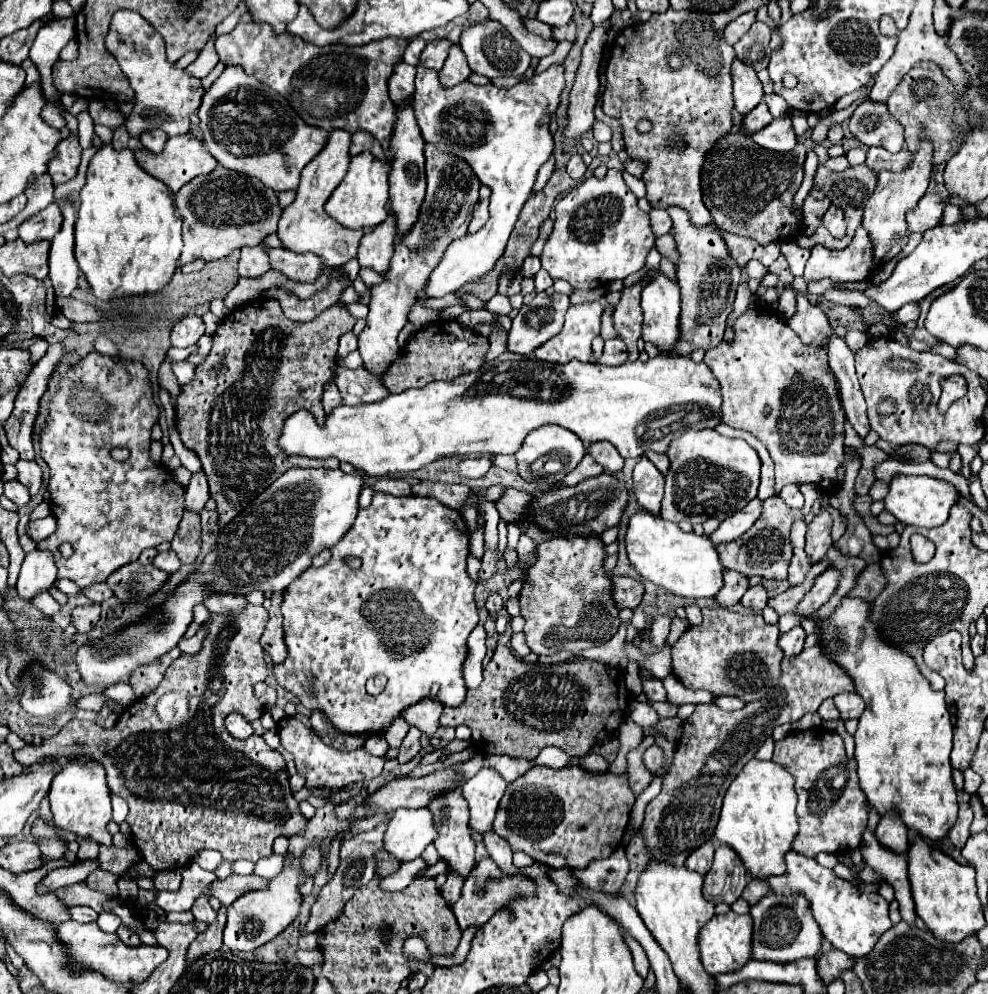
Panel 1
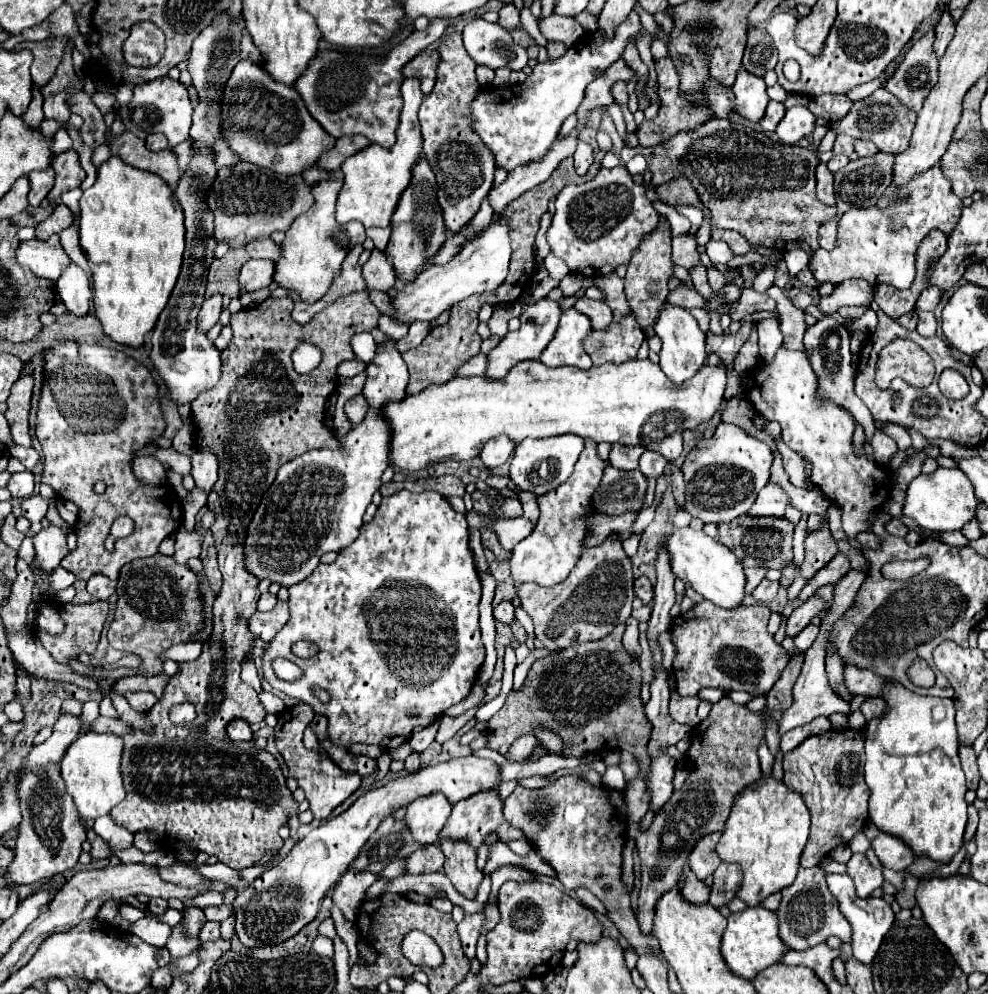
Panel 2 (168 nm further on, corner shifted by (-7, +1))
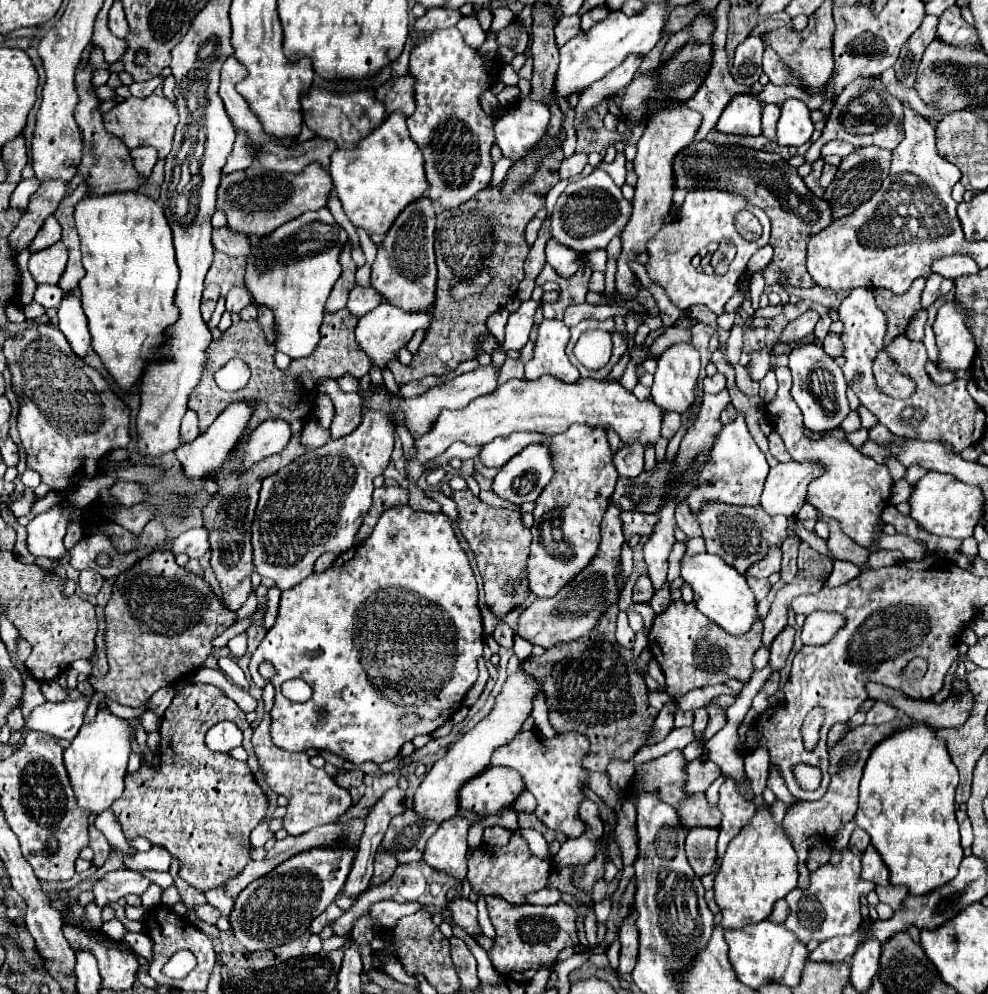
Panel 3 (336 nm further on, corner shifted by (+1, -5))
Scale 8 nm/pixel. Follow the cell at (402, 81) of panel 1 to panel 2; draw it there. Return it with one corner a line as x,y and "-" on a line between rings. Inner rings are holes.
407,78
401,86
401,96
403,96
403,112
400,115
395,144
391,148
369,146
365,150
353,154
349,160
345,160
341,164
345,182
339,192
339,200
337,200
337,220
339,222
357,220
357,222
365,224
365,228
391,224
391,216
397,208
397,202
399,202
403,190
409,186
411,170
417,164
419,156
423,154
423,148
421,148
423,140
421,140
421,130
419,130
419,120
417,120
417,110
423,100
419,80

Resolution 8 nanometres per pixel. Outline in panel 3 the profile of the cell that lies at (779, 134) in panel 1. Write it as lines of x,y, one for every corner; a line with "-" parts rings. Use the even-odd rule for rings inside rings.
787,100
781,108
781,118
777,124
777,144
781,146
801,146
809,142
813,134
813,122
809,108
801,100

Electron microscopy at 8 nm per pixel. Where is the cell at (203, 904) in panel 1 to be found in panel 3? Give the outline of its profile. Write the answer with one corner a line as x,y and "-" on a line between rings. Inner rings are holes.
203,904
203,906
197,906
195,908
195,914
199,920
207,922
207,924
215,924
219,918
221,918
221,912
209,904

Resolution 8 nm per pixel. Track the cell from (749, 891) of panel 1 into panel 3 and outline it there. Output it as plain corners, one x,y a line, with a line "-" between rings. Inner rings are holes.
777,900
775,902
775,908
773,908
773,912
769,914
769,920
771,922
785,922
785,918
787,918
787,914
789,914
789,906
787,906
787,902
785,900

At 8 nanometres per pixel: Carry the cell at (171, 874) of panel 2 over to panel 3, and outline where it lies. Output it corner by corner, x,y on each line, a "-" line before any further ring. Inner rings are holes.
113,870
107,872
93,888
95,894
95,904
105,908
115,904
125,894
143,894
151,886
151,880
147,880
141,872
135,870

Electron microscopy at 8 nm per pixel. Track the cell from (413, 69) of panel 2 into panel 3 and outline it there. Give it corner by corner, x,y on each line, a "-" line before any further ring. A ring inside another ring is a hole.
411,74
389,78
385,84
379,86
379,100
385,102
387,114
393,110
403,110
405,116
411,116
415,112
415,78

